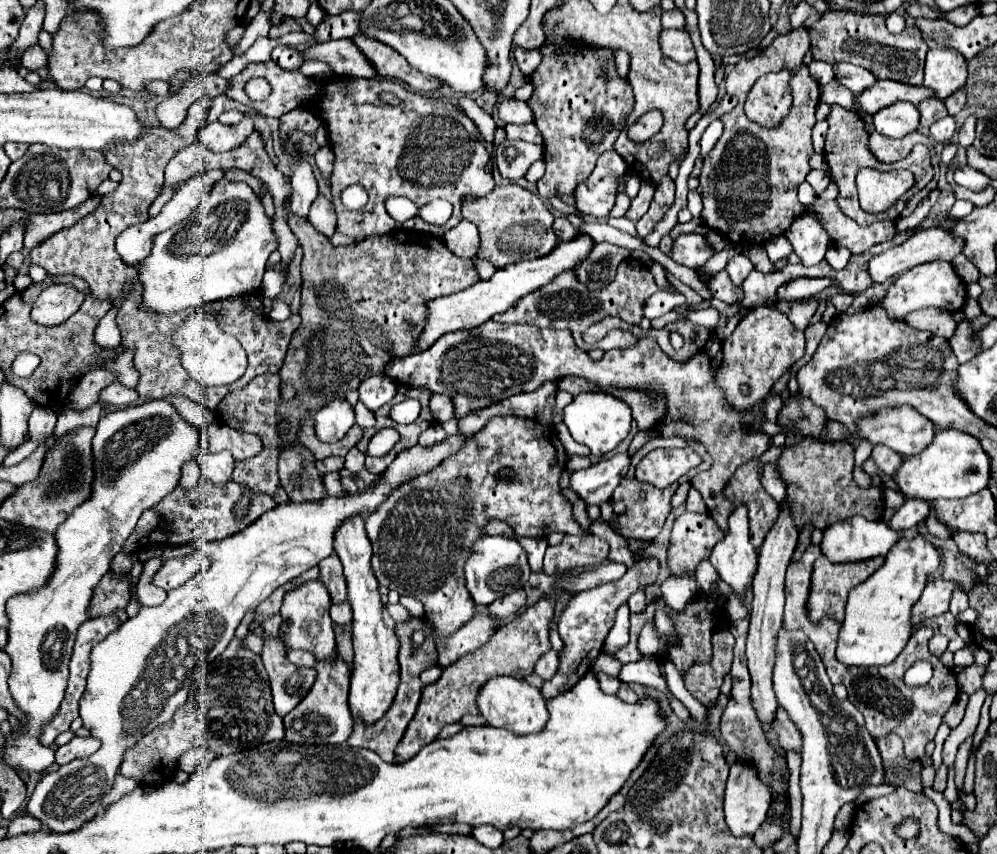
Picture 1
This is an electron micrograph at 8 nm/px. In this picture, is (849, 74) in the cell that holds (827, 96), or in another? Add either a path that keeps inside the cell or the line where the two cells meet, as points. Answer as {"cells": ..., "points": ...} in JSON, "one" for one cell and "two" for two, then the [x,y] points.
{"cells":"two","points":[[835,77],[839,79],[841,85],[844,85],[846,88],[849,88],[849,91],[852,91],[852,94],[854,94],[854,98]]}

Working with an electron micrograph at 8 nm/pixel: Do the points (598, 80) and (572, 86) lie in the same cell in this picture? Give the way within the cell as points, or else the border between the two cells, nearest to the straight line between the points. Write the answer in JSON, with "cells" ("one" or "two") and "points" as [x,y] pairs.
{"cells":"one","points":[[592,94]]}

